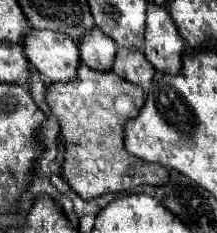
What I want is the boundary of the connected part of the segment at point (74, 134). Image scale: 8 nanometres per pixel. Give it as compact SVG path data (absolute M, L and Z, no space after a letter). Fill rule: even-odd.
M80 64L78 78L74 82L68 82L68 84L58 82L58 84L46 86L46 100L48 100L50 110L58 118L60 134L66 140L64 180L78 196L82 196L84 200L92 200L102 194L124 192L124 190L130 190L132 186L140 186L140 184L148 184L148 186L166 186L168 184L170 176L168 176L166 168L162 168L158 164L146 164L146 162L138 160L136 156L126 156L126 150L124 150L124 140L122 140L124 124L130 122L142 110L142 104L146 100L142 88L130 84L128 80L120 78L114 72L96 72L96 70L88 68L86 64Z

